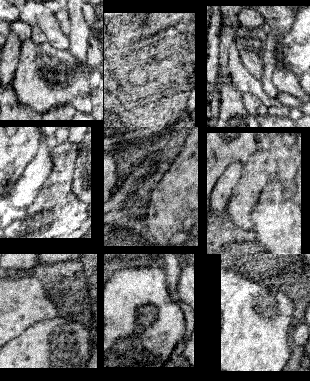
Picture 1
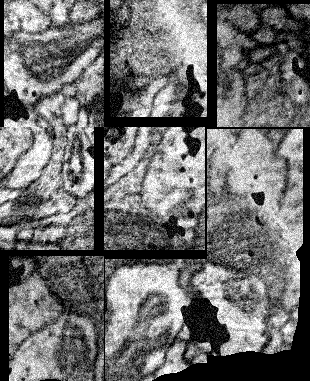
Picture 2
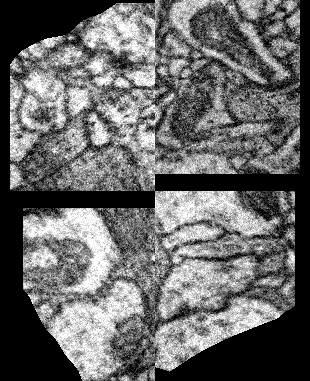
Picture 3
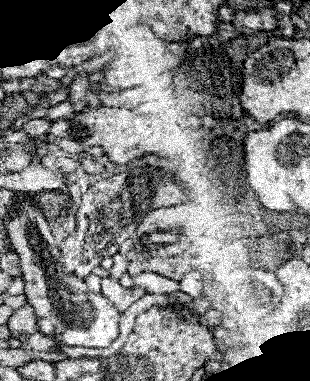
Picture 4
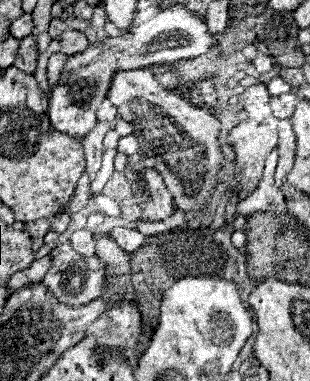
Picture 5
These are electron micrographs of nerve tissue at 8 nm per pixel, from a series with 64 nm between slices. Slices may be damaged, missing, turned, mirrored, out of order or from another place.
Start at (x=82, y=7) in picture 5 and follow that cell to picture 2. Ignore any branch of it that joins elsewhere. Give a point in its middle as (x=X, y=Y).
(x=42, y=0)

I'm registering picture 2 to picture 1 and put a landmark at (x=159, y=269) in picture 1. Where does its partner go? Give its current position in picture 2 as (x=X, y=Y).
(x=169, y=263)

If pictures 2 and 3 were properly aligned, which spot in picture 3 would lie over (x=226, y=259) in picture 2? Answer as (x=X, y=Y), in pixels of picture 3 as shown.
(x=153, y=302)

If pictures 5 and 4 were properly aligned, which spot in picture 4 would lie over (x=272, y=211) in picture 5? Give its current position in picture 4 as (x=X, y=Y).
(x=180, y=92)

